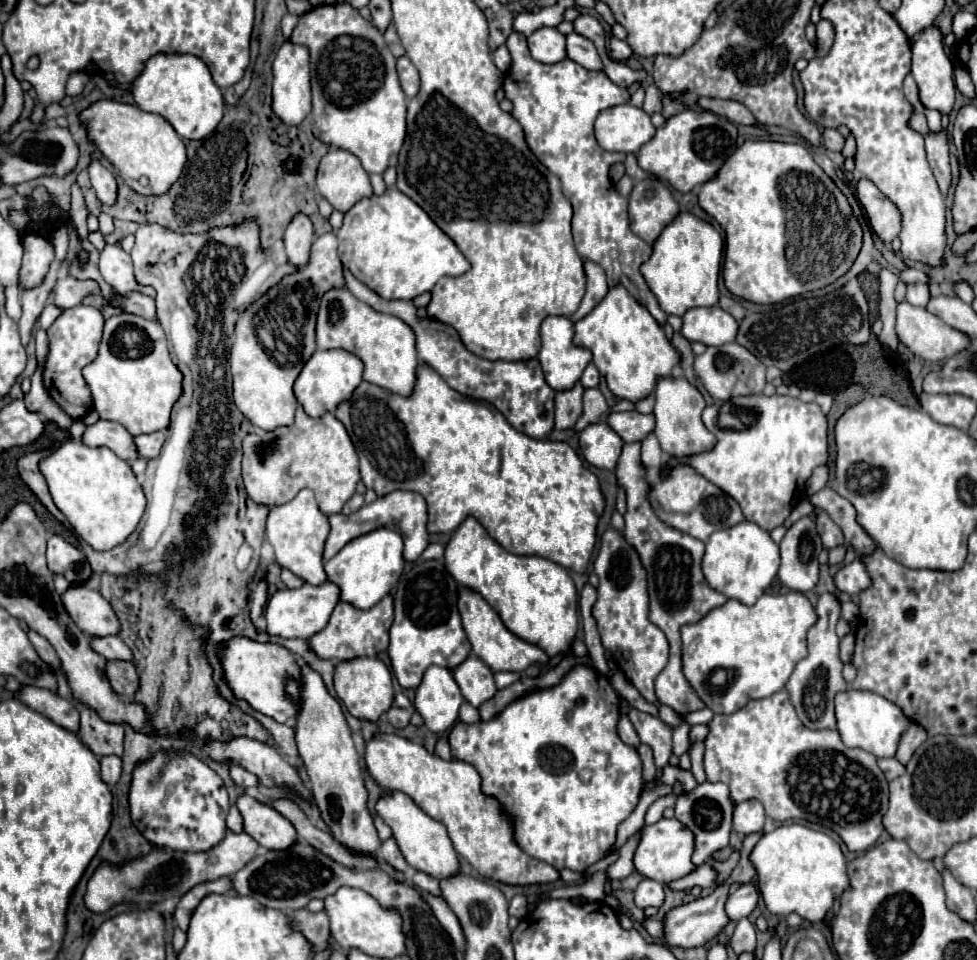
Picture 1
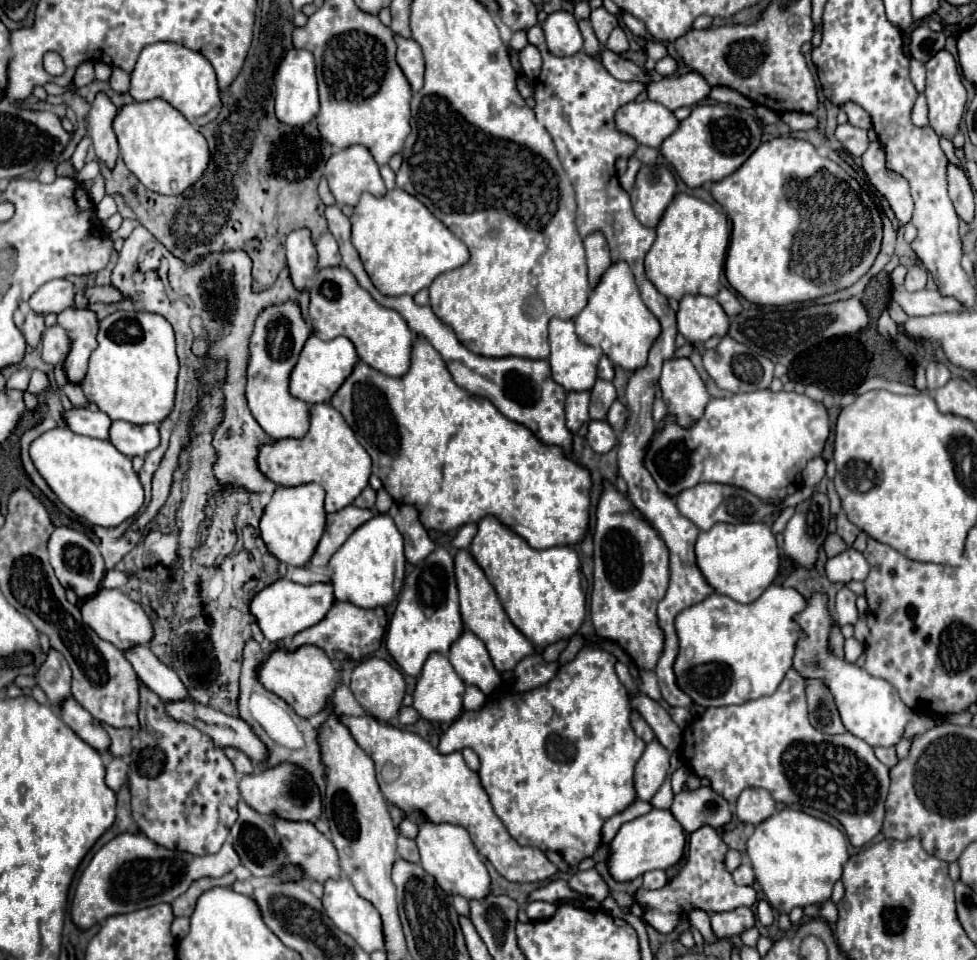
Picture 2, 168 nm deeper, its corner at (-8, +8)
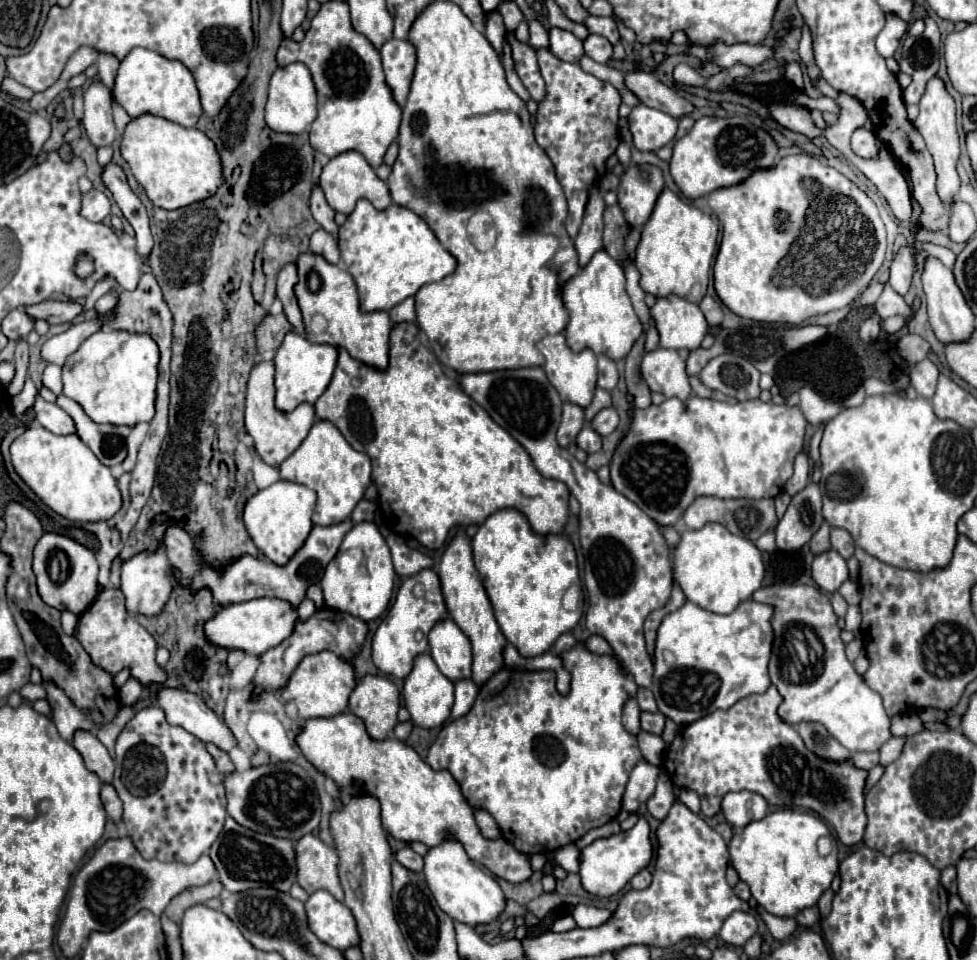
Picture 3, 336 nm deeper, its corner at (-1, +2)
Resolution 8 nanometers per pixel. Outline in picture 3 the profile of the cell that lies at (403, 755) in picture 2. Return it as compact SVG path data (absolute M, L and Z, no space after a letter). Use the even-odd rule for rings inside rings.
M344 712L332 718L310 718L296 736L296 744L318 772L326 772L338 788L350 796L368 794L382 804L382 826L400 842L422 842L428 848L444 840L444 832L456 838L470 860L486 866L494 876L508 882L524 882L530 878L530 858L518 852L506 840L486 840L476 822L474 812L462 796L458 782L446 770L434 772L414 748L400 740L372 740L358 716Z

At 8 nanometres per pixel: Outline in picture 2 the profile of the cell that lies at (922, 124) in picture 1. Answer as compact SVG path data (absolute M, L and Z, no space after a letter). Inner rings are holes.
M919 94L915 106L913 106L913 114L911 114L911 120L915 126L929 126L929 120L927 120L927 102L925 102L925 94Z

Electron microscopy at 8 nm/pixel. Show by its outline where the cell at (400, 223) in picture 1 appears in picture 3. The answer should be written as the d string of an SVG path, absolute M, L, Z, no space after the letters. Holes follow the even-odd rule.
M358 200L352 216L348 216L348 220L338 228L338 246L342 262L348 266L346 270L352 274L358 286L360 308L364 312L374 310L388 312L408 296L414 296L424 284L438 282L444 276L452 274L456 268L454 256L450 256L450 252L438 242L428 224L420 216L398 204L390 204L386 210L376 210L368 200Z

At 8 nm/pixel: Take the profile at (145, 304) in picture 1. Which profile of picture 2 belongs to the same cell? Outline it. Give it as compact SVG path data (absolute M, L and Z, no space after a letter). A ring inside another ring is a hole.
M93 286L89 288L85 294L77 292L75 296L75 306L87 306L87 304L93 304L93 302L123 302L125 298L121 298L121 294L117 294L117 290L113 290L113 286Z

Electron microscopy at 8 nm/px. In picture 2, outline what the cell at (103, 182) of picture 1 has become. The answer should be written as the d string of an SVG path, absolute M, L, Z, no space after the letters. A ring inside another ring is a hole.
M97 94L97 98L93 100L93 108L89 112L89 118L87 118L95 154L97 154L99 162L105 164L109 170L115 166L117 156L119 156L117 138L111 128L115 114L117 114L117 108L111 104L111 100L105 94Z

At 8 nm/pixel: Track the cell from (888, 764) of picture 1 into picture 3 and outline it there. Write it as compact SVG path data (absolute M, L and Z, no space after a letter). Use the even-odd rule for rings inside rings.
M856 752L852 756L852 764L856 768L862 768L862 770L870 770L874 766L878 766L878 752Z

